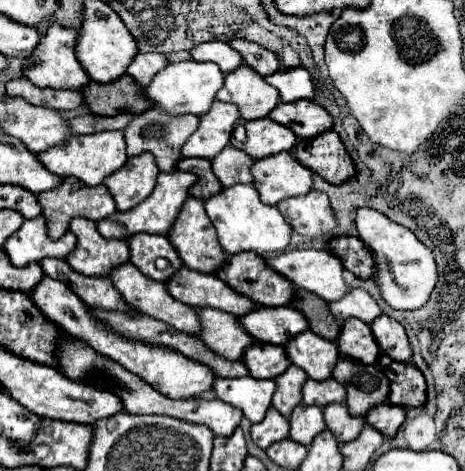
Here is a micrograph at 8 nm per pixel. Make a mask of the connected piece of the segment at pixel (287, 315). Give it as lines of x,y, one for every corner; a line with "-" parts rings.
262,307
238,317
244,331
262,343
284,345
290,337
308,329
308,323
300,311
292,307

